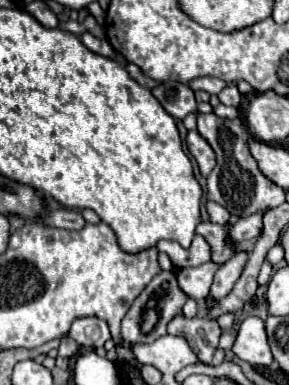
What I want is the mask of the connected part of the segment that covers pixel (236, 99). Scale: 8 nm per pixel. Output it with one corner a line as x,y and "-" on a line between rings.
228,84
220,94
218,94
220,102
226,106
238,106
240,104
240,92
236,88
236,84

